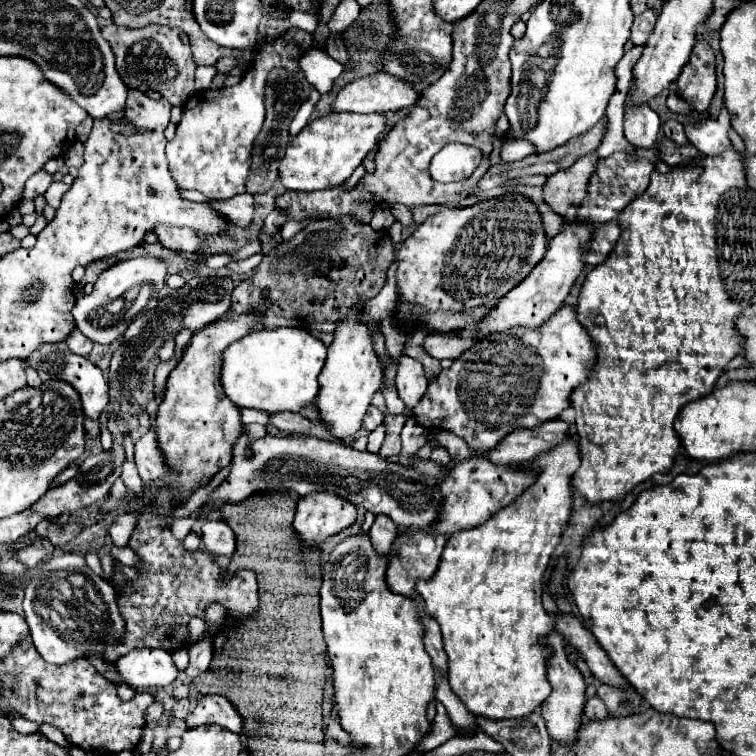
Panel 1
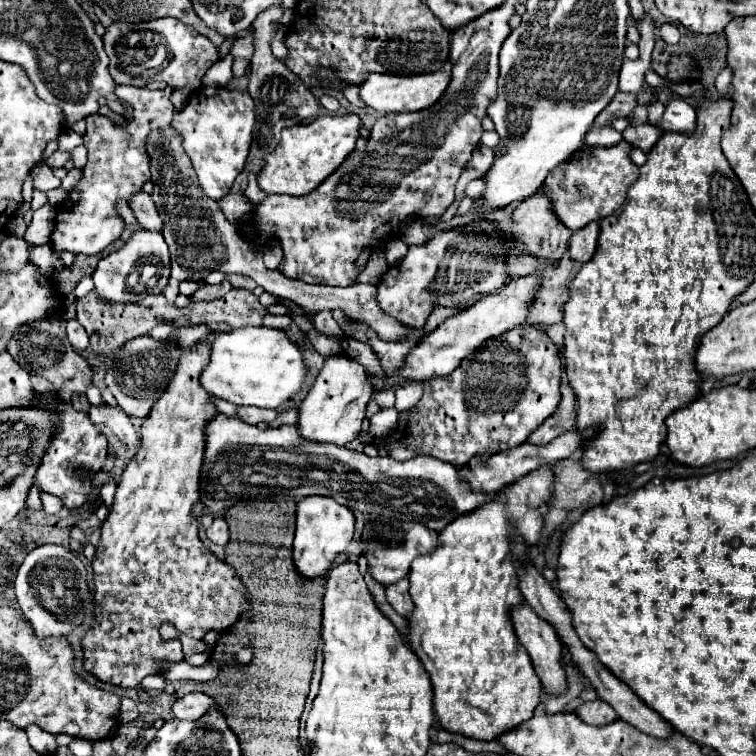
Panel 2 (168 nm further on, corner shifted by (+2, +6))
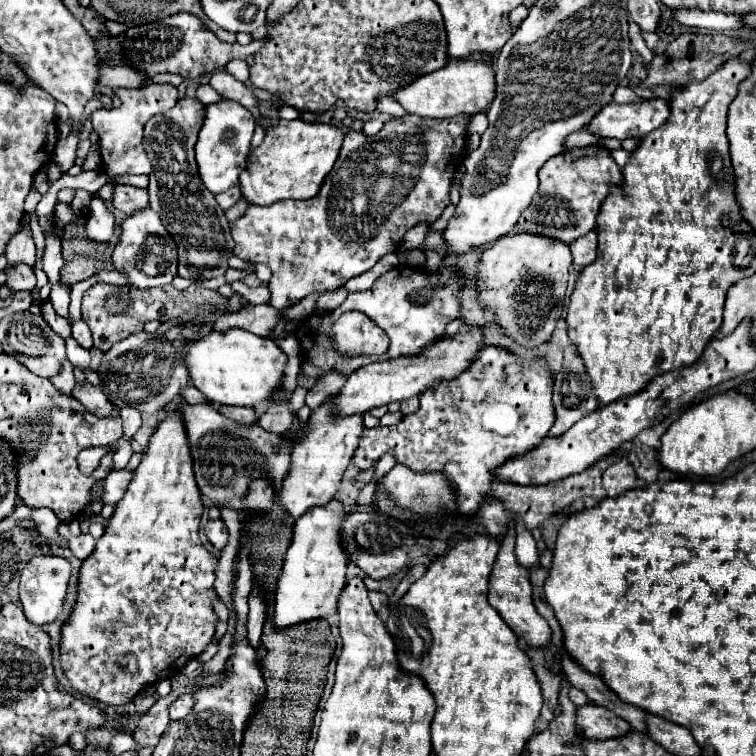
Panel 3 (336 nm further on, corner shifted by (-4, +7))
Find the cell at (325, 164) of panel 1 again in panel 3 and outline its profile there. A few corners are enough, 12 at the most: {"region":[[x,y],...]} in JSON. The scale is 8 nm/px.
{"region":[[281,121],[239,177],[253,205],[311,199],[339,157],[337,125]]}

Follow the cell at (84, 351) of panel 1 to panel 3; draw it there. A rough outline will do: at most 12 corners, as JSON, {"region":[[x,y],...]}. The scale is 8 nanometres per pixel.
{"region":[[85,321],[73,323],[73,339],[91,349],[91,333]]}

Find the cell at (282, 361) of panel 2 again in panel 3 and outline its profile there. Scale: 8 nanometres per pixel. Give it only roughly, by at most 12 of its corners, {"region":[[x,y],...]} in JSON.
{"region":[[211,331],[185,357],[213,403],[253,407],[283,385],[271,337]]}

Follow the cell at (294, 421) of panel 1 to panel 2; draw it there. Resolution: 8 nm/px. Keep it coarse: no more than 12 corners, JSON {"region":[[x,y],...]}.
{"region":[[237,408],[237,418],[247,424],[271,422],[277,410]]}

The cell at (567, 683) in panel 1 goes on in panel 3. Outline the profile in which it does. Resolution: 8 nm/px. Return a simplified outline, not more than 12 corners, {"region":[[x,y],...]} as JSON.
{"region":[[515,533],[501,541],[489,603],[531,649],[547,649],[551,629],[535,609]]}

